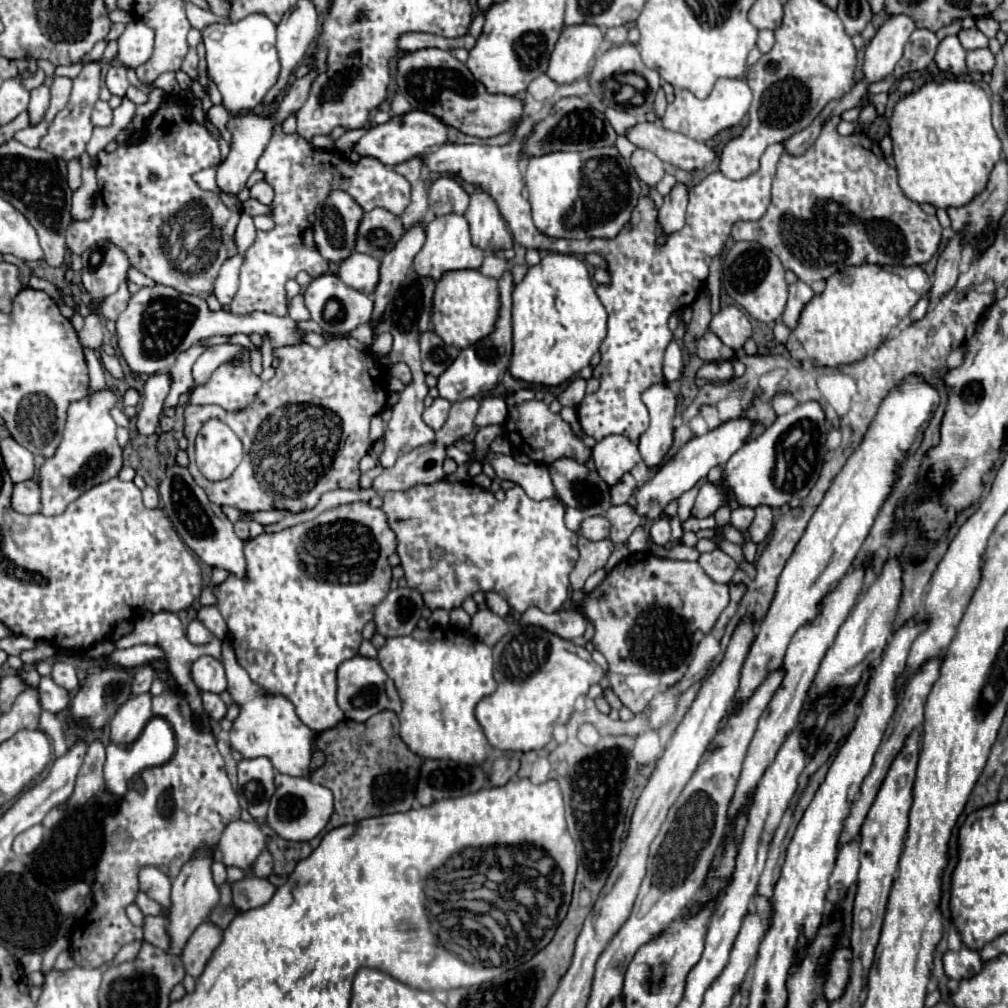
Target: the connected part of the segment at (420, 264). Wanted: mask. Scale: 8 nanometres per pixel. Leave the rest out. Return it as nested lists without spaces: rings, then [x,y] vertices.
[[[446,214],[446,216],[436,216],[432,222],[426,224],[426,242],[420,250],[420,254],[416,254],[416,262],[414,262],[414,270],[420,274],[420,276],[432,276],[432,278],[440,278],[444,272],[448,270],[462,270],[462,268],[474,268],[478,270],[484,256],[486,256],[486,250],[478,248],[472,244],[472,238],[470,238],[470,226],[468,226],[468,220],[460,214]]]

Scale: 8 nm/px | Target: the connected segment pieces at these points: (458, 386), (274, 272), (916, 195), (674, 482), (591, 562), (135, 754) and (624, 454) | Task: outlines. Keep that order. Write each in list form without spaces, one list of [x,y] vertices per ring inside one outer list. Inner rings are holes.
[[[506,270],[502,274],[502,278],[498,280],[498,288],[500,288],[500,312],[498,312],[498,320],[494,330],[478,340],[476,344],[460,350],[456,362],[452,362],[452,366],[448,366],[448,370],[438,378],[438,392],[442,398],[450,400],[450,402],[458,402],[458,400],[466,400],[466,398],[482,398],[486,394],[490,394],[500,376],[508,370],[510,364],[510,356],[512,356],[512,318],[510,318],[510,310],[512,310],[512,290],[514,290],[514,282],[512,282],[512,274],[510,270]]]
[[[276,126],[276,134],[272,134],[268,150],[260,156],[258,170],[264,172],[264,180],[276,192],[272,202],[272,220],[276,222],[276,228],[270,232],[258,232],[254,244],[246,250],[240,266],[240,286],[230,304],[232,314],[250,314],[258,310],[286,316],[286,282],[296,278],[300,270],[306,270],[314,278],[316,274],[328,272],[328,260],[320,256],[312,240],[308,214],[316,210],[332,188],[346,190],[364,210],[380,206],[392,214],[402,214],[410,202],[410,184],[396,174],[394,168],[384,166],[374,158],[360,158],[358,164],[352,164],[340,154],[314,150],[310,142],[298,134],[284,134],[280,126]]]
[[[942,80],[926,82],[920,90],[906,94],[892,112],[890,138],[894,144],[894,160],[900,178],[900,188],[906,198],[922,204],[928,202],[936,208],[966,206],[988,182],[992,166],[1000,160],[1002,144],[990,120],[990,96],[974,82]]]
[[[738,418],[738,420],[730,420],[730,422],[724,422],[720,428],[700,436],[700,438],[692,438],[690,442],[686,442],[678,454],[674,458],[670,458],[668,462],[664,462],[656,472],[654,476],[642,484],[636,492],[634,492],[634,510],[640,514],[640,516],[646,516],[650,520],[656,520],[660,518],[660,514],[664,512],[664,508],[672,502],[672,500],[678,500],[684,492],[692,490],[694,484],[702,478],[708,476],[708,472],[714,468],[714,466],[724,466],[730,456],[734,452],[738,452],[748,434],[752,432],[752,422],[746,420],[746,418]]]
[[[580,536],[578,550],[580,550],[580,558],[578,558],[578,562],[576,562],[576,566],[574,566],[572,574],[570,574],[572,590],[584,590],[586,578],[594,570],[602,568],[608,562],[608,558],[610,558],[610,554],[614,550],[614,544],[608,538],[600,540],[600,542],[592,542],[592,540],[586,540],[584,536]]]
[[[154,716],[150,718],[150,722],[144,726],[142,734],[138,736],[138,740],[126,748],[120,748],[116,744],[108,744],[106,748],[106,764],[104,764],[104,782],[106,782],[106,790],[114,796],[124,796],[126,794],[126,784],[128,780],[148,768],[148,766],[160,766],[164,762],[168,762],[168,758],[172,758],[174,754],[174,734],[172,728],[168,726],[168,722],[164,722],[164,718]]]
[[[606,436],[592,448],[592,458],[600,478],[612,486],[616,484],[622,474],[630,472],[638,464],[638,448],[628,442],[628,438],[620,436]]]

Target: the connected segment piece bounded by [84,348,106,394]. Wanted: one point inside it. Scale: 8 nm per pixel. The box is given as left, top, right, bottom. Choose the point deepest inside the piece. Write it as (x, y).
(97, 383)

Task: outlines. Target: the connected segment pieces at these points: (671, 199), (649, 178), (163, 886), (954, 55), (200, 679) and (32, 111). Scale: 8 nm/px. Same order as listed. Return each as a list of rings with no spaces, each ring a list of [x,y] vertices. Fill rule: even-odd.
[[[676,182],[672,192],[664,196],[664,204],[660,206],[660,224],[664,232],[676,232],[684,226],[688,206],[688,186],[684,182]]]
[[[636,148],[634,154],[632,154],[632,158],[630,158],[630,164],[636,170],[638,178],[642,182],[646,182],[648,186],[656,186],[662,180],[662,176],[664,176],[664,164],[662,164],[662,160],[656,154],[652,154],[650,150]]]
[[[142,866],[138,872],[140,890],[144,890],[160,906],[170,908],[170,878],[156,866]]]
[[[946,36],[940,44],[938,44],[938,50],[936,50],[936,56],[934,56],[934,62],[938,64],[940,70],[944,72],[950,72],[954,76],[960,76],[966,72],[966,50],[962,48],[962,44],[958,42],[956,36]]]
[[[200,656],[192,662],[192,680],[202,692],[220,694],[226,690],[226,674],[220,660],[212,656]]]
[[[42,84],[38,88],[32,90],[32,98],[30,98],[30,104],[28,104],[28,114],[30,114],[30,122],[38,122],[42,120],[44,112],[48,110],[50,106],[50,86]]]

